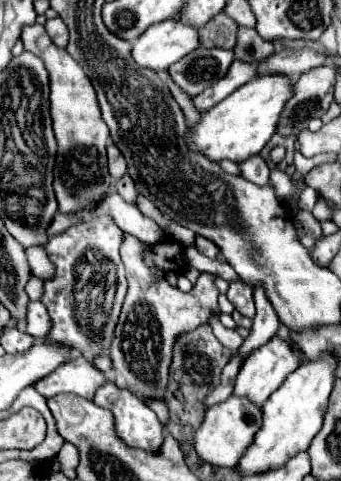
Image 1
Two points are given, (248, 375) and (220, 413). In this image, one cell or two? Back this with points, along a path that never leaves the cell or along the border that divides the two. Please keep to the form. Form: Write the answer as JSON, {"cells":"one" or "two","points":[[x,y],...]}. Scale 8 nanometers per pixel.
{"cells":"two","points":[[233,395],[247,397],[249,400],[251,400],[251,402],[253,402],[253,404],[262,407]]}

